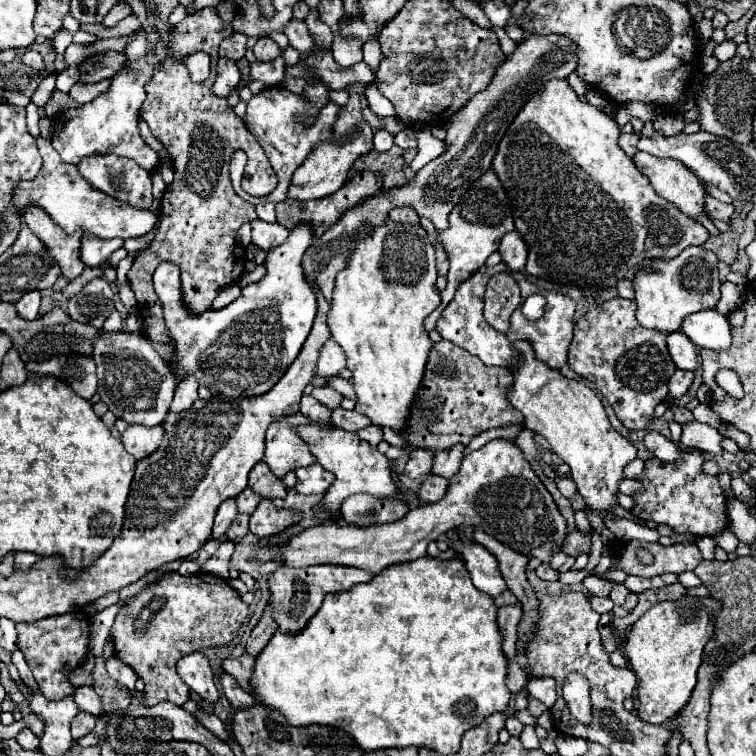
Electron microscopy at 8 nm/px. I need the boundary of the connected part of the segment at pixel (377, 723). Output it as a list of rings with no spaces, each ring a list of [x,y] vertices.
[[[422,557],[412,563],[398,563],[386,567],[380,575],[372,577],[370,583],[360,583],[354,585],[350,591],[342,591],[336,595],[326,595],[322,607],[318,613],[308,621],[306,629],[302,633],[274,633],[270,645],[256,657],[256,667],[250,677],[250,691],[258,697],[256,703],[268,709],[274,709],[282,713],[290,725],[294,727],[306,727],[306,725],[330,725],[338,727],[354,741],[358,741],[358,747],[368,753],[376,749],[386,749],[386,747],[428,747],[440,755],[450,755],[456,753],[460,747],[460,737],[464,731],[480,725],[488,715],[496,711],[504,711],[510,699],[510,691],[506,689],[506,657],[502,653],[502,637],[496,625],[496,607],[492,597],[486,593],[474,589],[470,581],[470,573],[464,567],[462,559],[436,559],[436,557]]]

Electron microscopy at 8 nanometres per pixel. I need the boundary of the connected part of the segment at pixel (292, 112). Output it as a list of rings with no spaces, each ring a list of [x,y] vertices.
[[[266,87],[262,89],[258,95],[254,95],[250,101],[248,101],[248,109],[246,109],[246,115],[244,115],[244,123],[248,127],[248,131],[258,139],[258,143],[262,145],[266,157],[270,159],[276,175],[278,175],[278,187],[266,195],[266,197],[252,197],[248,195],[240,181],[242,181],[242,173],[244,173],[244,167],[247,162],[247,156],[242,150],[238,150],[232,154],[230,160],[230,177],[232,177],[232,185],[234,185],[234,191],[248,203],[252,205],[258,205],[262,201],[272,201],[272,203],[280,203],[286,199],[286,191],[288,191],[288,185],[290,185],[290,179],[292,179],[292,173],[306,161],[306,157],[314,151],[314,147],[318,143],[326,143],[326,141],[332,141],[334,137],[334,123],[338,121],[338,113],[340,113],[340,105],[336,105],[334,101],[328,101],[316,115],[316,119],[310,123],[310,125],[304,125],[304,115],[308,115],[310,111],[310,101],[302,95],[296,95],[292,91],[288,91],[286,87]]]

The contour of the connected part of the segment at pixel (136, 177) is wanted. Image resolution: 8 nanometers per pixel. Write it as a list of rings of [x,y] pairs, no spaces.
[[[94,155],[94,157],[84,157],[78,165],[80,175],[98,191],[116,197],[118,201],[126,201],[128,205],[136,207],[136,209],[148,209],[154,201],[152,197],[152,179],[150,173],[144,171],[136,161],[130,161],[126,157],[118,157],[118,155]]]

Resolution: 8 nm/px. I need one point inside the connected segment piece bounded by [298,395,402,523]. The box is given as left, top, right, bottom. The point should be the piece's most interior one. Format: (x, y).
(358, 467)

